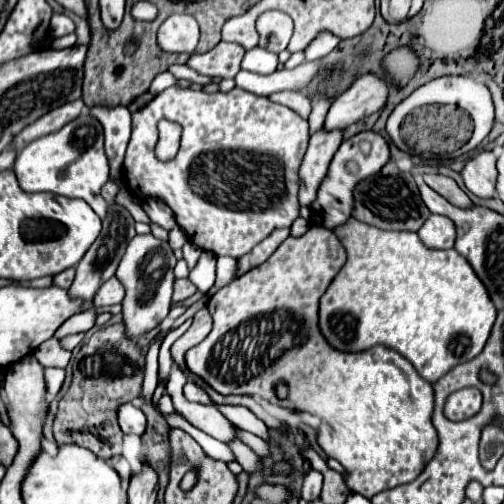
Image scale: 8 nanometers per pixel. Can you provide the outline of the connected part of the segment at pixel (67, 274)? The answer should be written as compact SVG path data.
M73 267L65 269L65 271L61 271L59 275L53 277L53 285L59 285L61 289L69 289L71 283L73 283L73 277L75 277L75 269Z

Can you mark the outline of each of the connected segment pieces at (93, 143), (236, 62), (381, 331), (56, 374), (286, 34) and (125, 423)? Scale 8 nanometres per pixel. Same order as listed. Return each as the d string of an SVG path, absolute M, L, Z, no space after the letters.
M87 111L67 123L61 131L25 145L17 153L13 171L23 191L49 191L63 197L77 197L87 201L97 215L105 217L107 213L109 205L101 197L101 187L109 179L109 165L103 149L103 127L99 121L89 117Z
M221 41L207 53L191 53L187 59L187 67L195 69L199 75L207 77L235 77L241 69L241 59L245 55L245 49L235 43Z
M353 217L333 233L347 249L347 263L319 307L319 329L333 349L363 353L375 345L391 347L429 383L483 351L497 309L467 259L455 249L427 249L417 233L383 231Z
M45 369L45 379L47 379L49 397L55 397L65 381L65 369Z
M267 11L257 19L259 47L281 53L293 35L293 21L283 11Z
M125 403L119 407L119 427L123 433L133 433L133 435L143 435L143 429L147 427L145 415L143 411L133 405L133 403Z

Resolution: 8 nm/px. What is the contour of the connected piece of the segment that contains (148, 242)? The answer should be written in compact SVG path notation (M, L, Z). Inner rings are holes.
M135 235L131 243L127 245L127 251L119 263L117 279L125 287L125 299L123 299L123 323L127 325L127 335L131 339L147 333L149 329L157 327L171 309L171 293L173 293L173 267L177 259L173 255L173 249L169 243L165 243L165 259L163 259L163 241L149 235Z

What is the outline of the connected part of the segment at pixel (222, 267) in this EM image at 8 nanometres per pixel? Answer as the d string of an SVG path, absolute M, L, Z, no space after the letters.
M219 257L219 259L217 259L217 281L215 281L213 289L209 291L209 297L211 297L213 293L217 293L219 287L225 287L225 285L229 285L231 281L235 281L237 269L239 269L239 259Z

